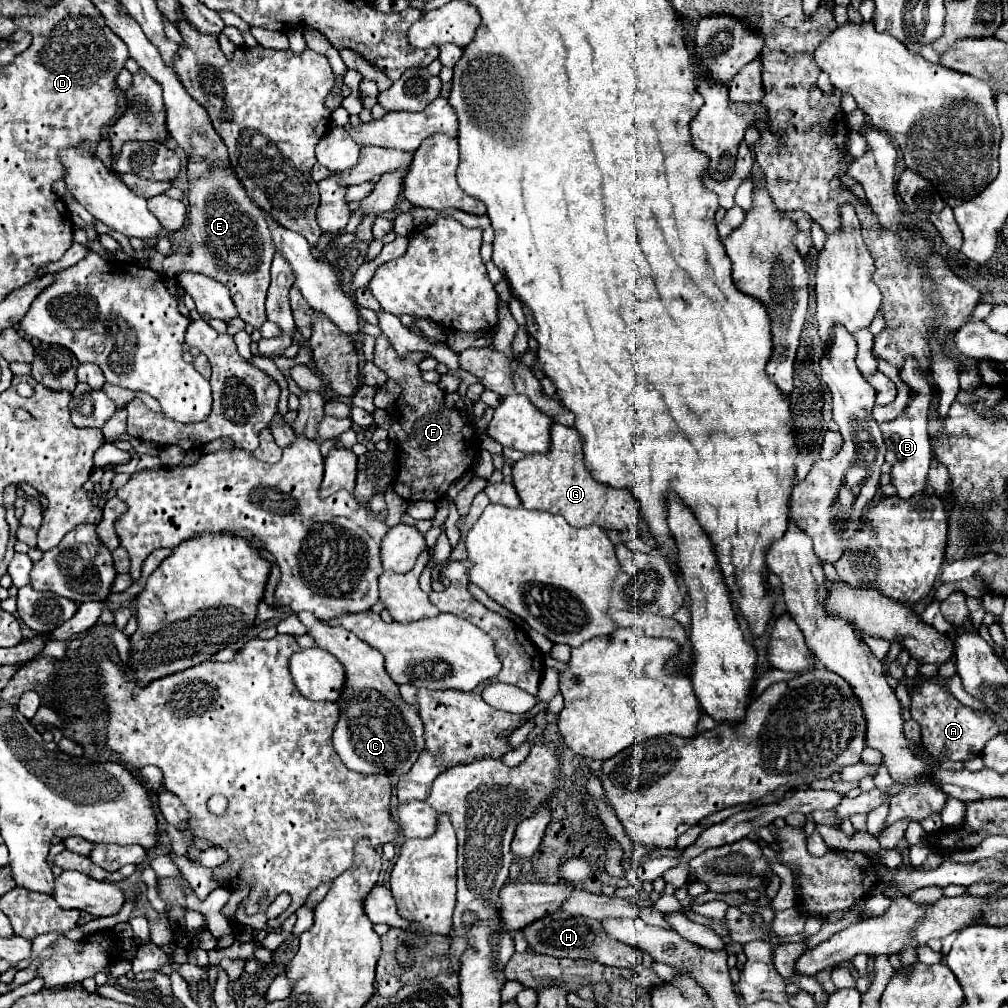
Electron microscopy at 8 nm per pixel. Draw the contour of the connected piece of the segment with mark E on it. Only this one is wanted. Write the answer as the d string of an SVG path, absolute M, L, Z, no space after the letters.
M220 160L212 162L212 168L204 176L190 178L188 182L190 210L184 242L190 248L174 250L160 258L154 256L150 258L150 268L166 278L174 278L180 272L200 272L222 282L230 290L238 316L252 328L260 328L266 322L264 302L270 286L270 264L276 252L264 212L250 200L232 166Z

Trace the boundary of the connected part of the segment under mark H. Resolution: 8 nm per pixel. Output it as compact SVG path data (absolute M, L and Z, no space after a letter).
M564 912L550 914L542 920L536 920L524 928L524 936L528 940L528 948L538 954L550 954L554 958L578 958L578 960L596 960L604 966L616 968L634 968L642 962L640 952L636 948L628 948L624 942L612 940L604 928L600 928L600 920L584 918L584 916L564 916Z

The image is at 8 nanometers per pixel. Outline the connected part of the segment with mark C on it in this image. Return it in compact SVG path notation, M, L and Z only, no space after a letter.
M300 612L298 618L306 624L316 644L334 654L346 668L346 686L338 700L340 720L334 730L334 748L342 762L350 770L366 774L390 770L400 776L408 772L424 750L424 724L416 708L402 700L398 684L386 674L384 656L346 628L332 628L308 612Z

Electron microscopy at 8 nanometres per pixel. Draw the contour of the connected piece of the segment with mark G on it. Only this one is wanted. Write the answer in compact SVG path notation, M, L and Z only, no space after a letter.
M554 424L552 450L548 454L528 454L526 458L518 460L512 476L524 508L560 514L574 528L596 524L604 530L634 530L640 520L638 506L630 490L604 486L590 476L582 458L582 440L574 428Z

